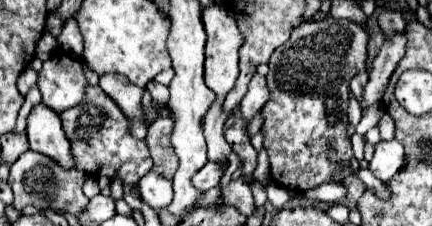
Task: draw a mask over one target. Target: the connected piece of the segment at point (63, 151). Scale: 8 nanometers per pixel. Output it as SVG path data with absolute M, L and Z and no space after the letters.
M42 104L34 106L34 110L28 116L26 134L30 140L30 150L52 158L64 170L76 168L70 140L64 138L60 116L54 110Z

